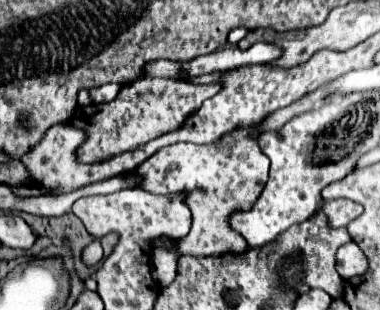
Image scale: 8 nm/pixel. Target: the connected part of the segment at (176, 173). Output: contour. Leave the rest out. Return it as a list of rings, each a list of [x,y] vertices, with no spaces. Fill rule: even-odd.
[[[260,124],[248,126],[246,130],[232,130],[212,144],[174,144],[158,150],[150,156],[138,170],[126,172],[126,176],[138,176],[138,187],[152,194],[176,194],[188,192],[188,206],[192,210],[192,230],[186,238],[176,240],[176,252],[166,252],[166,248],[156,248],[152,252],[152,276],[160,288],[166,288],[174,280],[176,262],[182,254],[194,256],[220,256],[220,254],[240,254],[248,248],[246,240],[234,232],[230,226],[230,216],[236,212],[250,210],[262,192],[268,170],[266,156],[258,150],[258,136],[246,138],[250,130],[258,130]]]

